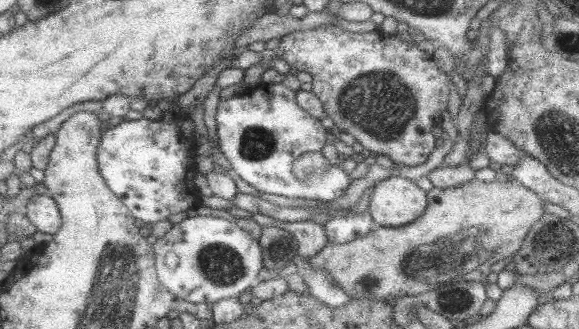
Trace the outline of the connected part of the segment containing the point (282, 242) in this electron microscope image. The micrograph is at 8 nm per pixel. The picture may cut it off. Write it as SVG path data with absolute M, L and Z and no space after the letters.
M278 224L264 226L258 240L263 246L263 267L269 271L278 273L297 254L295 238Z

